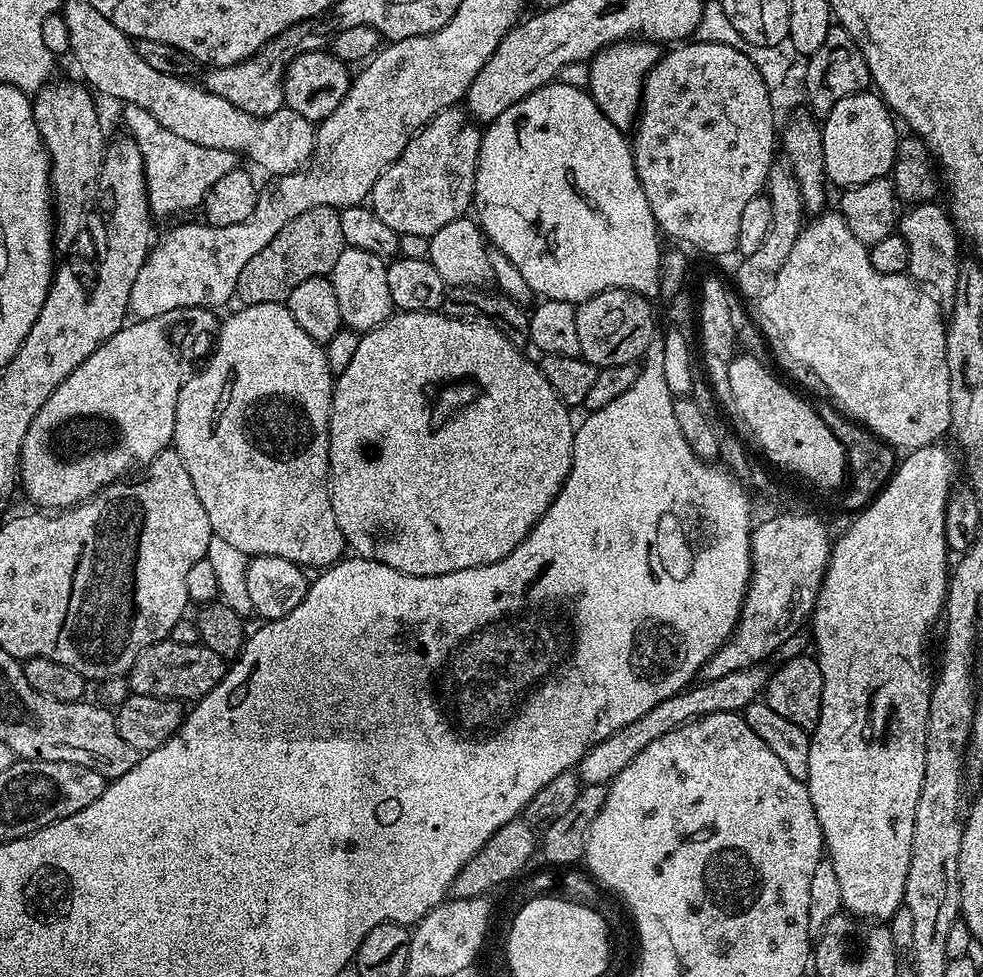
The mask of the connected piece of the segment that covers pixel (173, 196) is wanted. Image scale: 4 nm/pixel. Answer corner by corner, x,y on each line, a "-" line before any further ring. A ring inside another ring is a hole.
125,107
124,124
128,127
127,135
142,150
142,162
148,186
148,205
153,217
172,216
175,212
188,212
191,208
199,209
204,203
206,194
222,174
230,174
238,166
237,153
227,152
221,148
203,148
198,142
186,142
186,138
178,138
178,134
170,134
150,113
141,108

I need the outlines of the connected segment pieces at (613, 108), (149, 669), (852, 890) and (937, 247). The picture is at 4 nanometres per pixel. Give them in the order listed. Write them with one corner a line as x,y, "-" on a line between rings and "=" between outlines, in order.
617,41
593,56
588,69
588,93
612,125
627,131
636,122
643,96
644,78
658,59
657,45
651,41
=
171,638
146,646
126,673
126,684
137,696
153,696
181,702
195,702
205,696
224,677
226,662
206,645
182,646
=
939,443
927,444
925,448
914,448
907,453
908,456
899,461
896,465
896,470
892,477
888,480
883,490
872,499
871,504
859,513
860,516
840,537
835,537
832,552
828,556
828,568
824,572
824,581
820,587
820,593
816,599
816,607
810,617
810,629
812,628
812,636
816,639
816,649
814,655
816,661
820,663
822,670
822,714
818,718
818,726
812,731
810,742
810,770
808,771
807,785
808,793
810,794
810,802
814,802
814,814
818,818
818,826
824,835
824,846
826,849
827,859
832,861
834,866
834,874
838,874
838,890
842,890
842,902
844,908
853,916
861,917
865,920
873,922
888,922
891,921
892,915
898,911
904,904
904,887
906,886
906,874
910,870
910,850
912,849
912,839
914,838
914,810
918,806
918,794
922,794
922,778
926,770
926,722
930,714
930,698
932,697
932,686
934,683
933,669
928,669
928,656
924,651
928,648
928,631
932,627
937,627
938,621
941,619
944,610
944,601
948,599
948,577
950,575
950,560
948,564
948,556
950,557
950,549
946,542
946,534
944,533
944,523
946,522
946,502
948,501
948,493
952,491
956,480
956,464
958,468
958,460
951,456
946,449
940,448
=
916,202
908,213
898,220
898,235
910,246
910,266
907,275
917,284
931,290
941,305
950,306
958,290
958,278
962,254
960,254
961,237
958,235
951,215
943,203

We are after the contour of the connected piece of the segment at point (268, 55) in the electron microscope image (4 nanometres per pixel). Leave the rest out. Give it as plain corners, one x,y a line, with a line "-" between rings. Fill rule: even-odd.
305,22
290,26
282,34
278,34
269,44
259,48
249,60
231,64
225,68
212,68
202,79
203,87
209,92
218,94
218,98
226,98
226,102
234,102
238,110
246,110
251,116
269,116
285,107
284,75
288,69
290,57
301,56
307,52
319,52
329,43
330,36
324,22

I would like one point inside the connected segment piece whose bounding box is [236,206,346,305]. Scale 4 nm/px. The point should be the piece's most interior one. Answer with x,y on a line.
308,247

